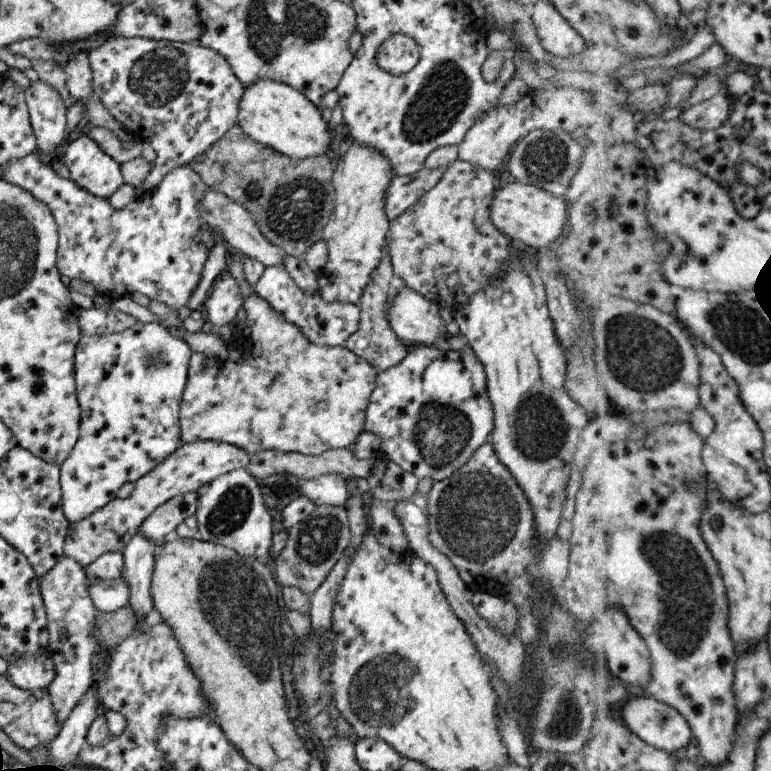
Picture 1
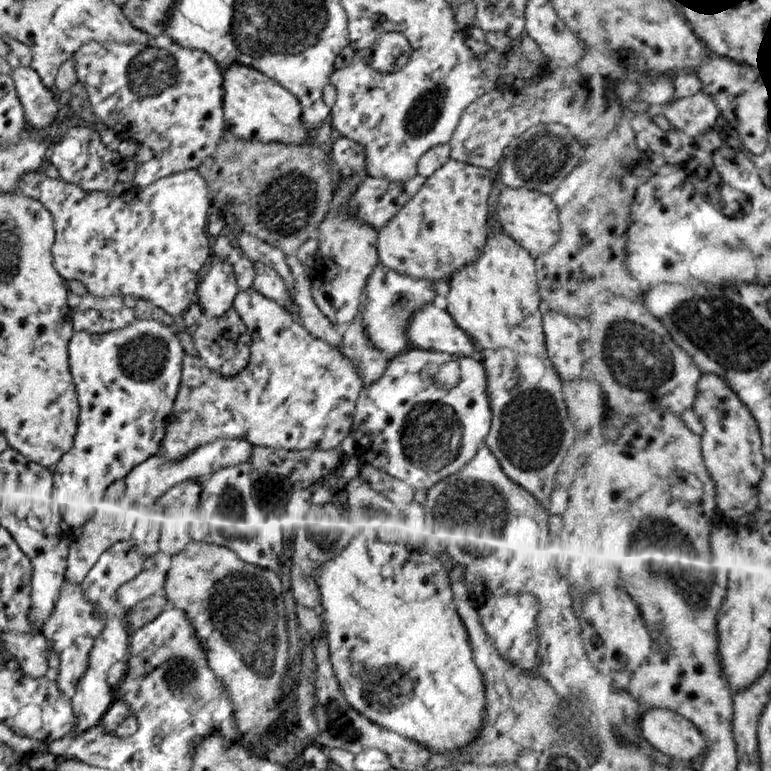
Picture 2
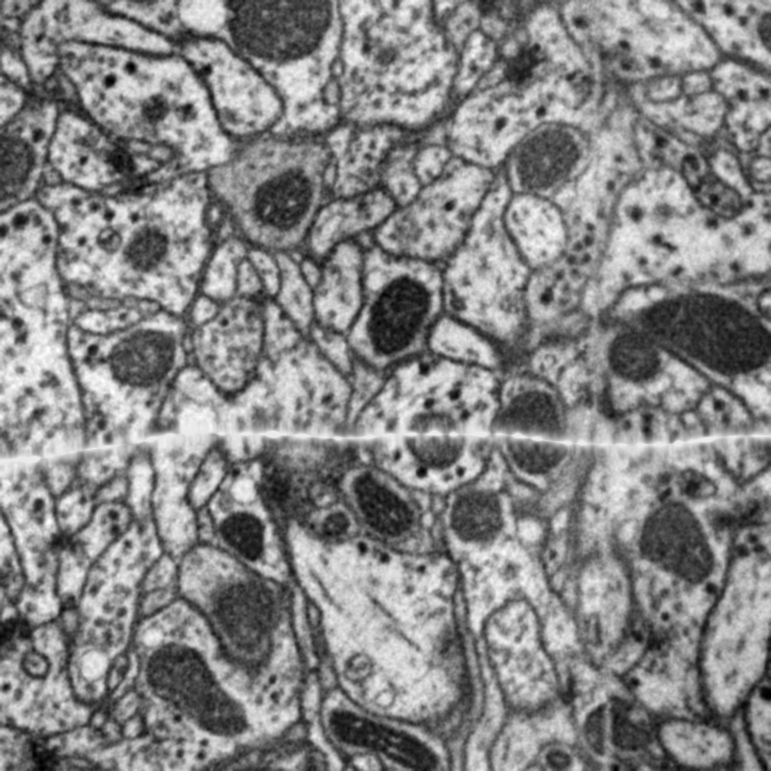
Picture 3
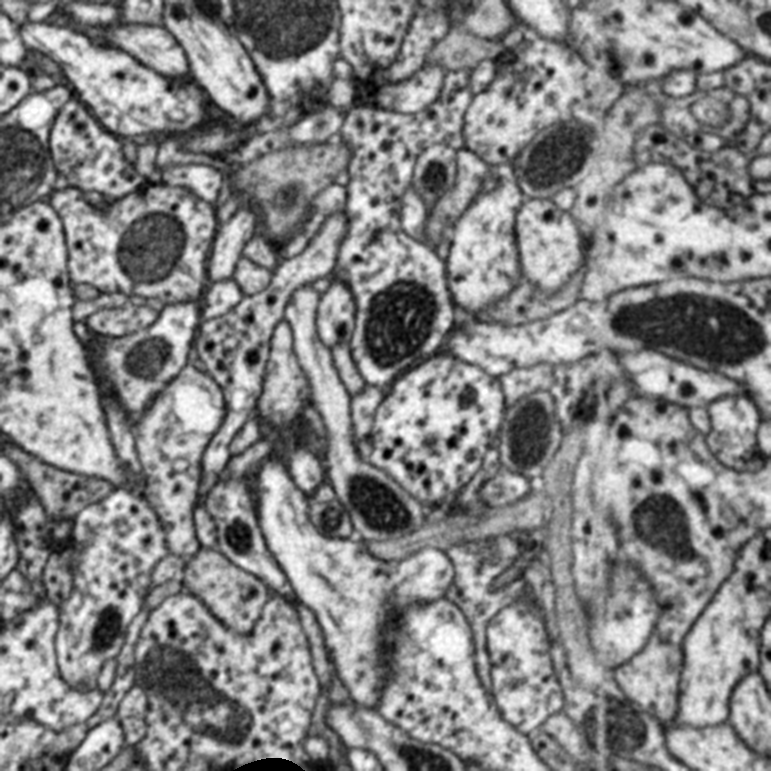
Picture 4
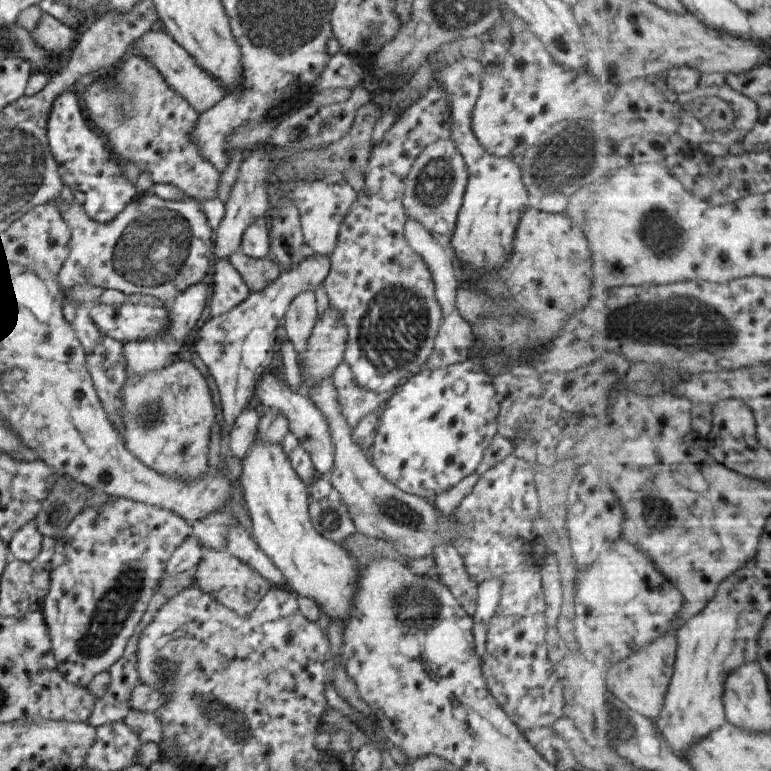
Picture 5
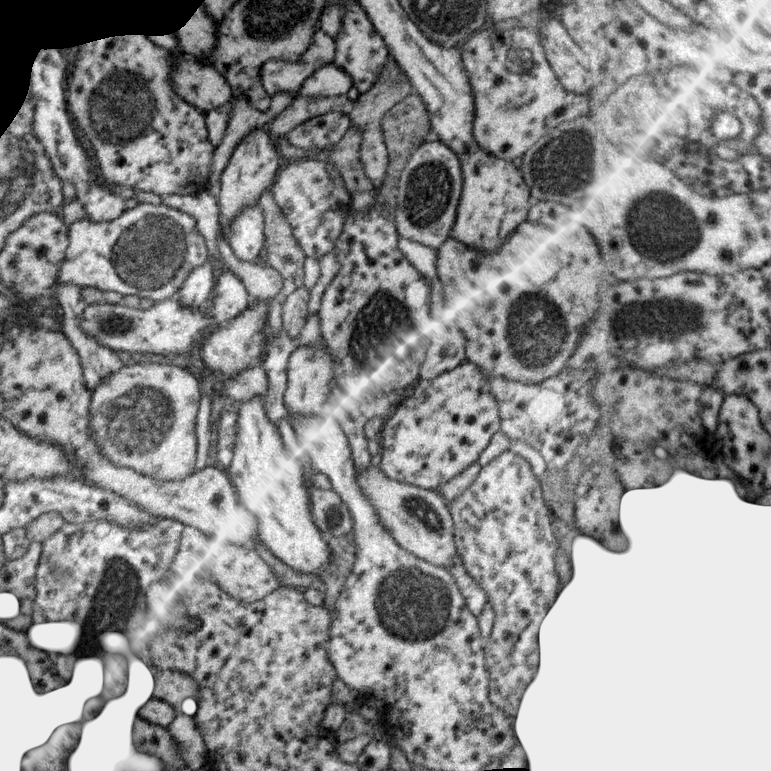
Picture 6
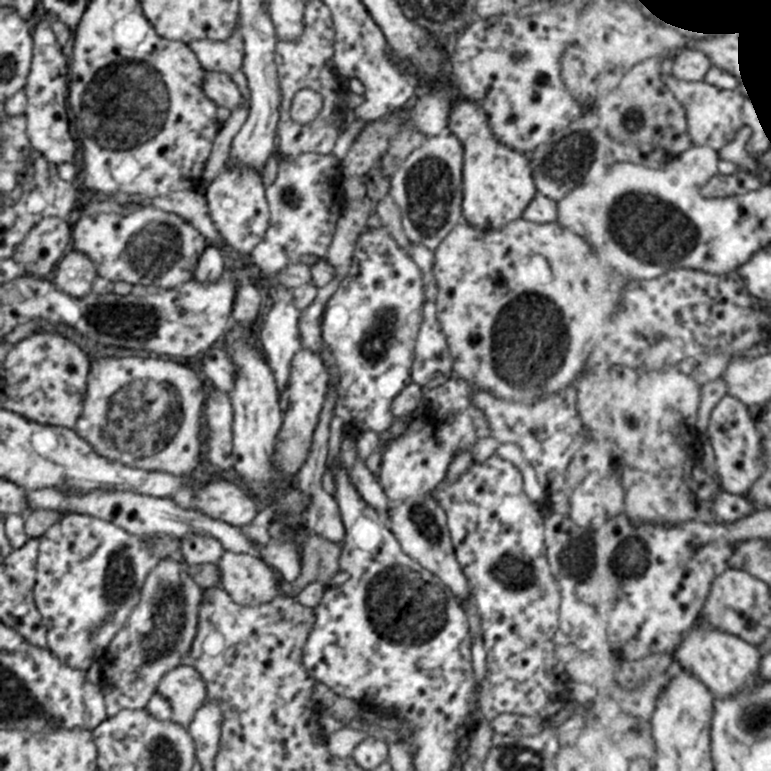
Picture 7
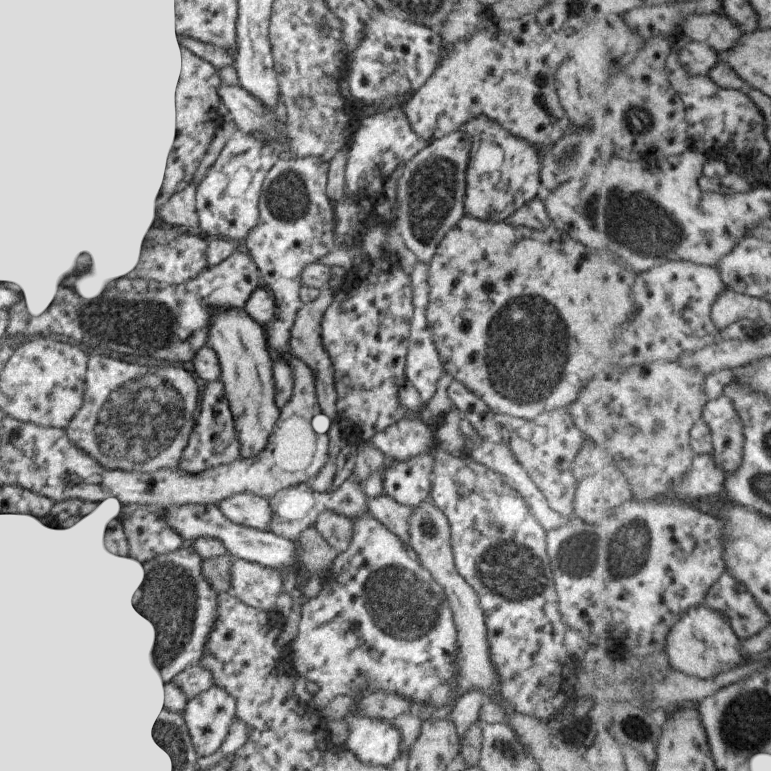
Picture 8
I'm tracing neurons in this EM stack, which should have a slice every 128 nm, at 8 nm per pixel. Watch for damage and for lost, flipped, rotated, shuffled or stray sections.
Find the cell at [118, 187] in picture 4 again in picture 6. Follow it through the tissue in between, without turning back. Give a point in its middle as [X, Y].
[52, 126]

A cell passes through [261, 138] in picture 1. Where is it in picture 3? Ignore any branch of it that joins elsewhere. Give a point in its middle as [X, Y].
[246, 104]

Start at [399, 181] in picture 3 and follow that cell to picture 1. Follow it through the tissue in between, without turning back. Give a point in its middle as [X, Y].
[407, 116]

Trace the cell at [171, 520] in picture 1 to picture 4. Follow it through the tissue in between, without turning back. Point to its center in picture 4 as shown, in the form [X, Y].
[240, 373]

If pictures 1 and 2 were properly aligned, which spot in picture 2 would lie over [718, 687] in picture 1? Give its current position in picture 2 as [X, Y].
[723, 688]

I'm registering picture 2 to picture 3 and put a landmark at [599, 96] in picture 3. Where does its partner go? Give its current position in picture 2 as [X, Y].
[599, 95]

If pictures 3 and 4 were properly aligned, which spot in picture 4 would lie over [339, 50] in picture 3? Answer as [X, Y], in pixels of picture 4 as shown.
[344, 50]

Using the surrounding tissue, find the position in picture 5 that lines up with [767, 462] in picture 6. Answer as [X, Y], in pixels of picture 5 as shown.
[763, 466]

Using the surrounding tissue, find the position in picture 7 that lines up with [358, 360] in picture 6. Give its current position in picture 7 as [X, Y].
[361, 355]

